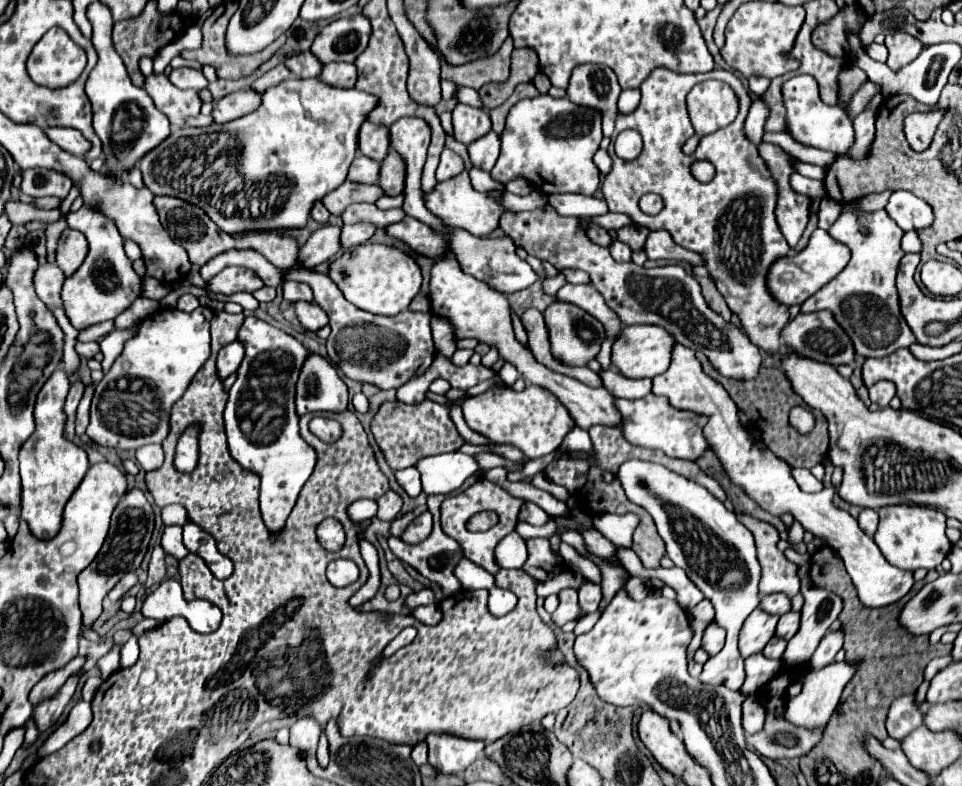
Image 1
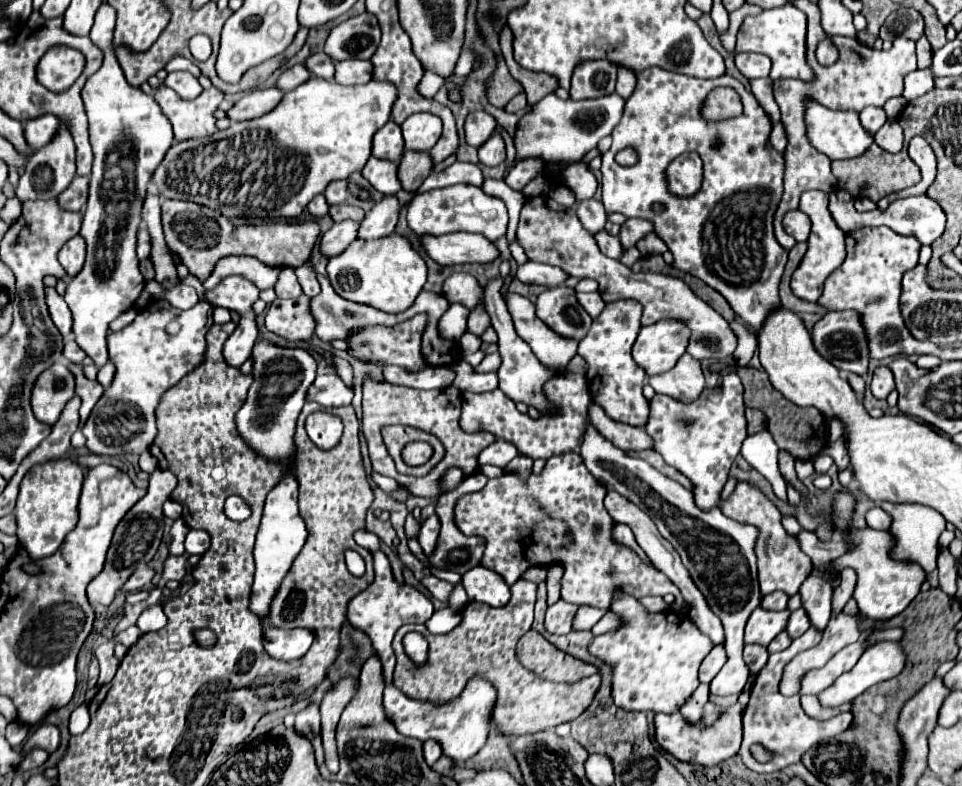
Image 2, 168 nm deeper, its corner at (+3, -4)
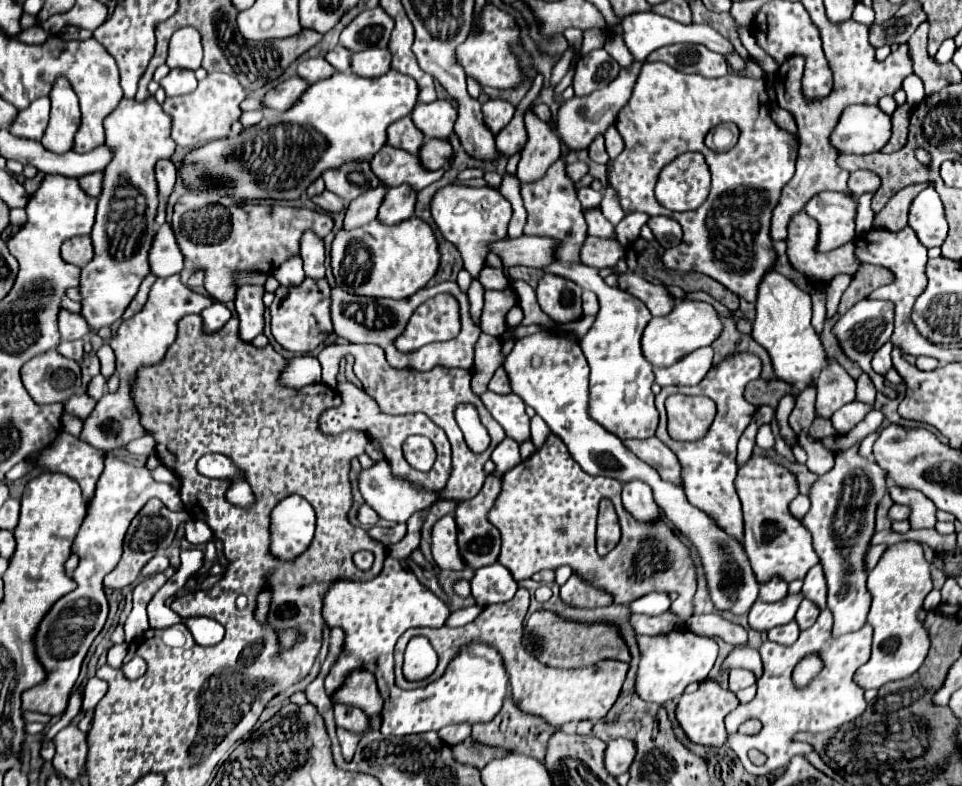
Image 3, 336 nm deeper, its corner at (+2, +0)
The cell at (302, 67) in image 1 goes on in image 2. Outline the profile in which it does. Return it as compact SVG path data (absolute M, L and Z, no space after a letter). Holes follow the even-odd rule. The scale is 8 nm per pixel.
M320 51L320 53L314 53L312 57L308 57L306 61L304 61L304 65L312 71L312 75L316 75L316 77L322 77L322 79L326 79L326 81L334 81L334 59L332 57L328 57L324 51Z

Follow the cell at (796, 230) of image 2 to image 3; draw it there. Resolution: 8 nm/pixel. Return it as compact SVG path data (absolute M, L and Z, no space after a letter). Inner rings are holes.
M799 211L791 223L789 223L789 237L787 237L787 255L789 255L789 261L791 265L801 271L803 275L807 275L813 283L827 283L831 281L835 275L839 273L847 273L847 275L855 275L857 269L861 263L856 259L854 255L855 241L851 243L845 243L843 247L839 249L833 249L831 253L827 255L819 255L815 251L815 245L817 245L817 233L819 233L819 225L815 219L811 219L805 211Z

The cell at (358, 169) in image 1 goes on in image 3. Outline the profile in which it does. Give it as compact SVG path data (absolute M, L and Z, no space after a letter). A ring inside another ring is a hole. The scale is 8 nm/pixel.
M383 145L383 149L375 153L369 165L385 187L397 187L407 183L415 191L421 191L423 187L431 185L433 181L441 179L441 175L445 173L445 169L425 171L419 165L417 155L411 155L403 149L395 149L389 145Z

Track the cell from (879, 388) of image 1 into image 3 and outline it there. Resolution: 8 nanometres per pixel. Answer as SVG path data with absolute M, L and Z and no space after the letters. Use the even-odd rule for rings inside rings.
M885 343L873 357L873 369L879 373L879 375L885 375L889 369L891 369L891 343Z

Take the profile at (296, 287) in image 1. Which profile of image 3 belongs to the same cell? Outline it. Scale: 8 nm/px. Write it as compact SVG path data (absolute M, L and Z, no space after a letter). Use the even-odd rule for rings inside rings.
M291 257L287 259L277 271L273 271L273 277L279 281L279 285L299 285L305 279L303 273L303 263L301 257Z

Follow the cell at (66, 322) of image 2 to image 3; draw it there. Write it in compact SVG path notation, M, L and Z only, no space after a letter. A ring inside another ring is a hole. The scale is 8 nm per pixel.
M67 309L59 311L59 331L61 331L61 337L67 341L83 339L89 333L83 317L79 313L71 313Z

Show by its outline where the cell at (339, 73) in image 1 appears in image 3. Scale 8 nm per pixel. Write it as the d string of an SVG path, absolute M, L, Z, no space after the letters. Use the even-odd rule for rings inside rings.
M367 49L351 55L351 71L359 77L381 77L391 67L391 53L387 49Z

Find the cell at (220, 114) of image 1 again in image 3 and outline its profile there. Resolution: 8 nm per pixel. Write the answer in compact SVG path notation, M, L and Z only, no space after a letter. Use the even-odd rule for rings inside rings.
M291 77L265 93L263 107L275 111L289 109L299 99L299 93L303 93L303 89L307 89L307 83L301 77Z

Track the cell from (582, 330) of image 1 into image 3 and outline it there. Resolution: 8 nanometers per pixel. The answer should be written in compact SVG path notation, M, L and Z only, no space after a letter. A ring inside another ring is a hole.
M545 273L537 287L537 301L543 313L547 313L555 323L573 323L583 317L581 309L581 287L571 281L563 281L563 277L555 277L551 273Z

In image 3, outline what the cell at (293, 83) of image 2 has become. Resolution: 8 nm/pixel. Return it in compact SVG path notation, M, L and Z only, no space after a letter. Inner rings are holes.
M315 57L315 59L307 59L303 63L299 63L297 67L297 75L301 79L305 79L307 83L315 83L321 81L323 77L331 75L335 69L331 69L331 65L323 59L323 57Z

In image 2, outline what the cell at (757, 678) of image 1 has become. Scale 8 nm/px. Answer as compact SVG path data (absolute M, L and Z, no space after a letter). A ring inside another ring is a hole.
M746 645L744 647L744 661L750 669L752 675L758 675L760 669L766 665L768 661L768 651L764 645Z

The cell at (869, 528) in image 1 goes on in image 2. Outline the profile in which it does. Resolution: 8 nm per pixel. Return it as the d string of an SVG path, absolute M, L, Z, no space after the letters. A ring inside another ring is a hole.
M874 507L872 511L868 511L866 521L868 521L868 527L872 529L890 529L890 515L880 507Z

